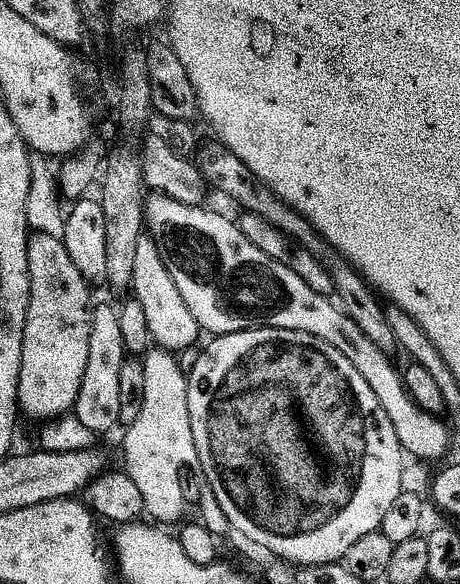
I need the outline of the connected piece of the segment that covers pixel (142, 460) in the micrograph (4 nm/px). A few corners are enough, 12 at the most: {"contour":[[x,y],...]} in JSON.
{"contour":[[171,352],[143,358],[144,405],[125,472],[157,524],[186,503],[199,468],[188,381]]}

